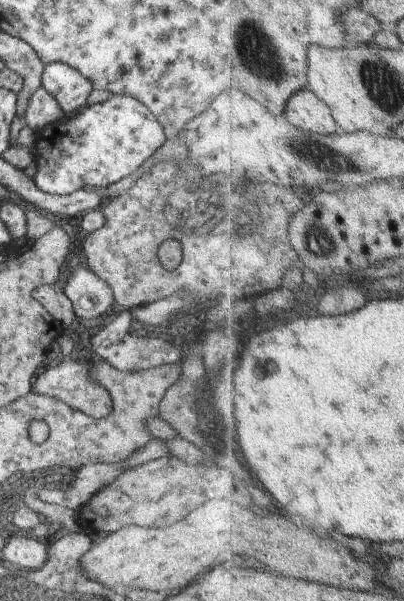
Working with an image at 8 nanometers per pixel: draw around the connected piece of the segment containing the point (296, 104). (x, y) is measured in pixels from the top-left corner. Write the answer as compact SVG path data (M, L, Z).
M305 88L288 102L286 117L291 124L309 133L335 135L341 131L330 106L310 88Z

